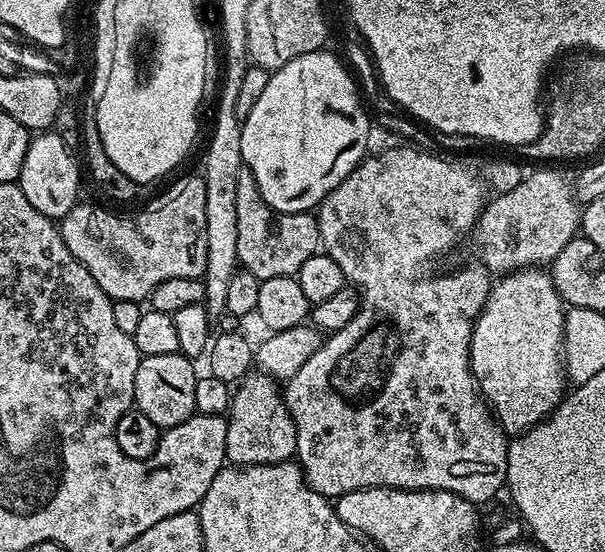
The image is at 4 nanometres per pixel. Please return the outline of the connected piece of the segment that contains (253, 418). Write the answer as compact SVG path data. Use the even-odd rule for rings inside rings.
M252 372L238 383L231 396L231 408L226 420L225 452L230 465L268 466L295 458L297 428L293 424L293 416L289 416L280 383L269 375Z

